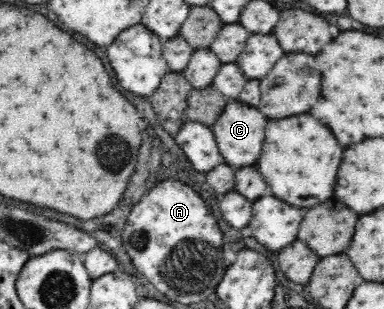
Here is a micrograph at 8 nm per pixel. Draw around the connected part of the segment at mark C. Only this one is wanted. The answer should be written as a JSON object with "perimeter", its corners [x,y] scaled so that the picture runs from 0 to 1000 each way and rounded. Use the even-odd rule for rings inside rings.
{"perimeter":[[[620,324],[589,333],[583,359],[570,388],[547,411],[565,463],[565,479],[589,511],[594,537],[656,537],[677,492],[682,492],[682,460],[688,460],[688,414],[698,382],[677,362],[669,346],[635,337]]]}

